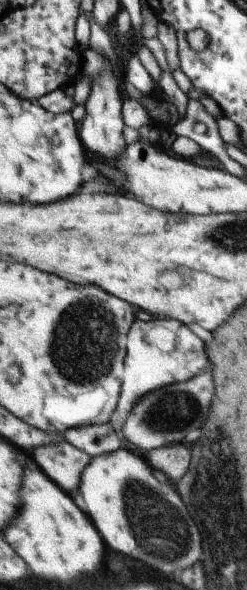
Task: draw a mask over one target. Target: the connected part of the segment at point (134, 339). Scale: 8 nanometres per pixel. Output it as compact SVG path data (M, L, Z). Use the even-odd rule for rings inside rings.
M158 317L152 322L136 320L128 332L122 390L120 390L118 406L114 410L114 418L109 422L118 440L124 441L122 424L136 400L140 400L141 396L146 396L152 390L190 380L210 368L210 364L205 340L200 340L186 324L166 318L160 320Z

